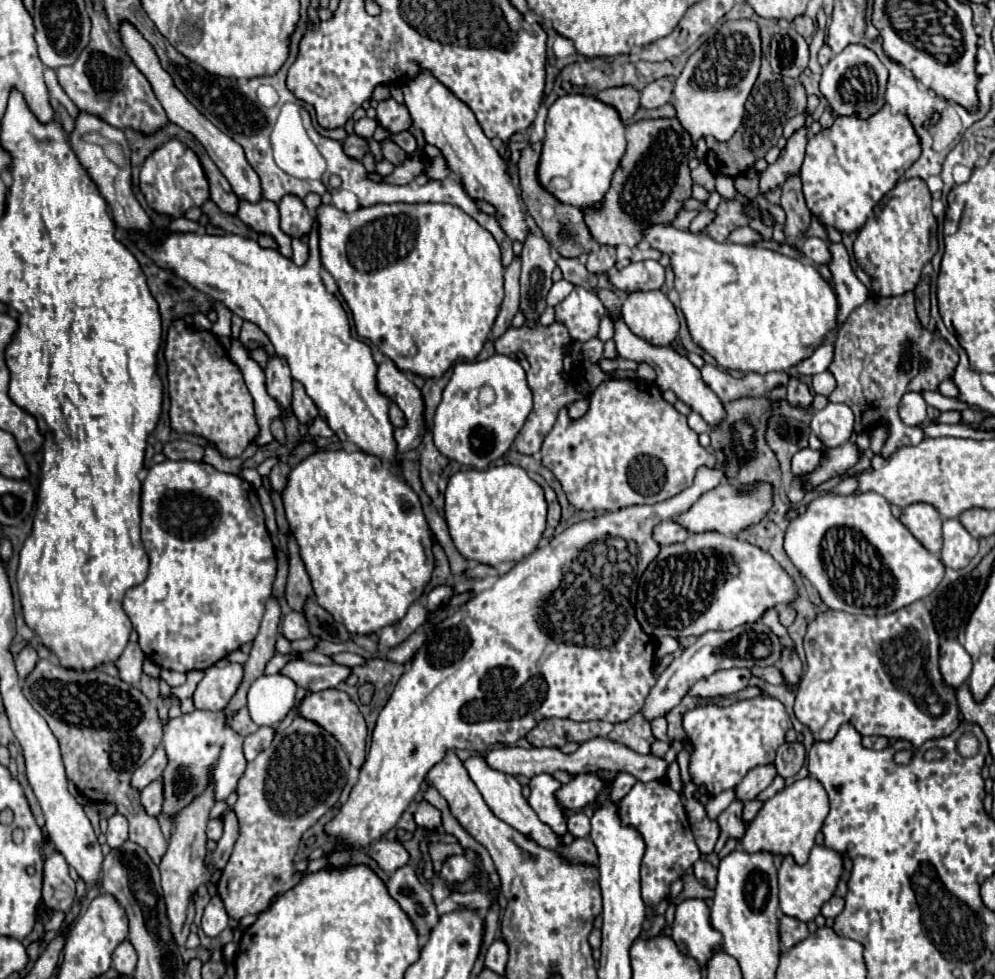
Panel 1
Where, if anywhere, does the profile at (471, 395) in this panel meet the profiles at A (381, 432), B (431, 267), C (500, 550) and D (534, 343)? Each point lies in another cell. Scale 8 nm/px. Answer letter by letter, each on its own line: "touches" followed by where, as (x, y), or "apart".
A: apart
B: touches (463, 361)
C: touches (479, 469)
D: touches (526, 418)

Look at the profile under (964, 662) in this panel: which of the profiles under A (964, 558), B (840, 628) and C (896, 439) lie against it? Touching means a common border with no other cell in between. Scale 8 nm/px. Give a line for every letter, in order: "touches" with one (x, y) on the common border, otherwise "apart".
A: apart
B: touches (939, 669)
C: apart

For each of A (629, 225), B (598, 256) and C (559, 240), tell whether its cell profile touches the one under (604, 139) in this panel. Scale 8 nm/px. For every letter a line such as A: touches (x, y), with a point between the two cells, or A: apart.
A: touches (613, 174)
B: apart
C: touches (547, 190)

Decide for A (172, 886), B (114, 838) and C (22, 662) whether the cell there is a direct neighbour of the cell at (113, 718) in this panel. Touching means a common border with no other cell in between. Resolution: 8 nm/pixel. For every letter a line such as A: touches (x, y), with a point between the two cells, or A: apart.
A: touches (164, 853)
B: touches (127, 822)
C: touches (32, 670)

